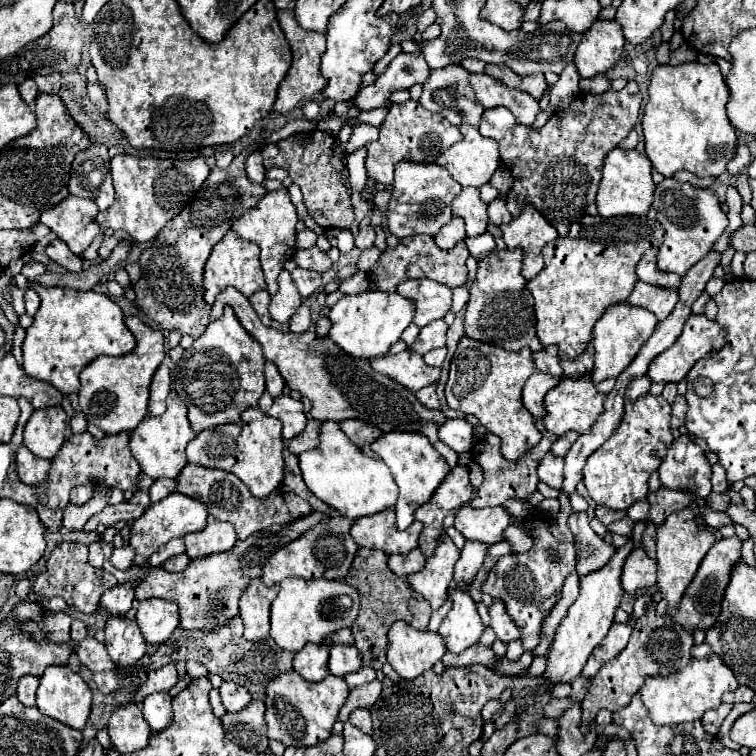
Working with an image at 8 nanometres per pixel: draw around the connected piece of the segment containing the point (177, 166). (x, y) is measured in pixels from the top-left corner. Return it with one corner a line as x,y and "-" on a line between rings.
119,154
111,158
111,176
115,184
115,204
99,212
97,224
101,228
125,230
135,242
143,244
157,236
157,232
189,204
193,194
201,188
209,176
209,166
203,156
193,160
159,160
159,158
135,158

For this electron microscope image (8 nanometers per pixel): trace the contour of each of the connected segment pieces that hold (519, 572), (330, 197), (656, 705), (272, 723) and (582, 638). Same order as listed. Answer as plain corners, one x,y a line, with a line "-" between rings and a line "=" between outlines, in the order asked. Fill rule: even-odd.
535,514
526,520
525,524
530,526
534,537
533,548
530,550
531,554
529,552
517,554
517,556
507,554
507,556
499,558
497,566
489,572
489,578
483,584
483,592
485,594
489,594
489,596
499,598
499,600
505,602
507,614
513,616
513,622
521,630
521,636
523,636
521,642
523,642
523,648
527,652
533,652
537,648
545,616
551,612
551,608
561,598
563,582
565,582
567,574
577,564
577,560
575,560
575,546
571,542
559,542
557,538
554,538
549,529
550,522
549,524
543,522
545,519
549,522
549,518
545,518
543,514
-
547,548
553,548
555,552
559,552
561,560
559,562
549,560
=
303,132
289,136
287,140
277,142
279,154
275,158
263,160
265,168
283,168
289,172
289,178
293,184
297,184
303,192
303,202
307,206
309,216
321,226
321,228
351,228
355,214
351,206
351,196
347,188
341,184
341,148
335,136
327,132
=
713,654
713,658
703,658
697,660
693,658
687,668
681,672
675,672
665,678
649,678
645,680
641,694
641,700
649,712
649,718
653,724
659,726
673,726
673,724
683,724
683,722
693,722
699,720
707,710
717,708
721,704
721,694
729,690
737,690
737,680
731,668
725,666
725,662
-
691,682
691,684
689,684
=
297,672
277,676
267,684
265,690
265,722
269,728
269,740
277,740
283,746
309,748
325,742
331,736
337,714
345,704
349,688
343,678
327,676
321,682
307,682
=
629,538
627,542
629,544
625,544
625,546
621,546
621,548
615,550
615,554
609,560
609,564
605,564
597,572
591,572
591,574
587,574
587,576
581,578
581,592
579,592
577,600
573,602
573,606
569,608
569,614
559,624
559,628
555,632
555,638
553,638
553,644
551,644
549,658
547,658
545,676
553,684
555,682
573,682
581,674
581,670
583,670
587,658
591,656
591,652
595,650
595,646
609,632
609,628
613,624
615,610
619,608
621,596
623,596
621,570
623,570
623,564
625,564
627,556
635,550
633,538
-
583,586
591,586
591,588
583,588
-
585,608
593,608
593,610
585,610

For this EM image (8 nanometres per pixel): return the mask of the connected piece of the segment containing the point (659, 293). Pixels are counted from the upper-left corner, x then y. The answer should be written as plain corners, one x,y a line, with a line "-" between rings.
637,282
627,304
647,308
657,316
657,320
665,320
677,304
677,292
669,292
663,288
653,288
651,284
645,282

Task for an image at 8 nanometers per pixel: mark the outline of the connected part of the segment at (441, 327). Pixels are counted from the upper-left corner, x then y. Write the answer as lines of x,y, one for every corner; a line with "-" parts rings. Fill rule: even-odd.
443,320
427,324
425,328
421,328
421,332
419,332
417,340
413,342
411,350
417,352
417,354
427,354
429,350
445,346
445,332
447,332
447,324

